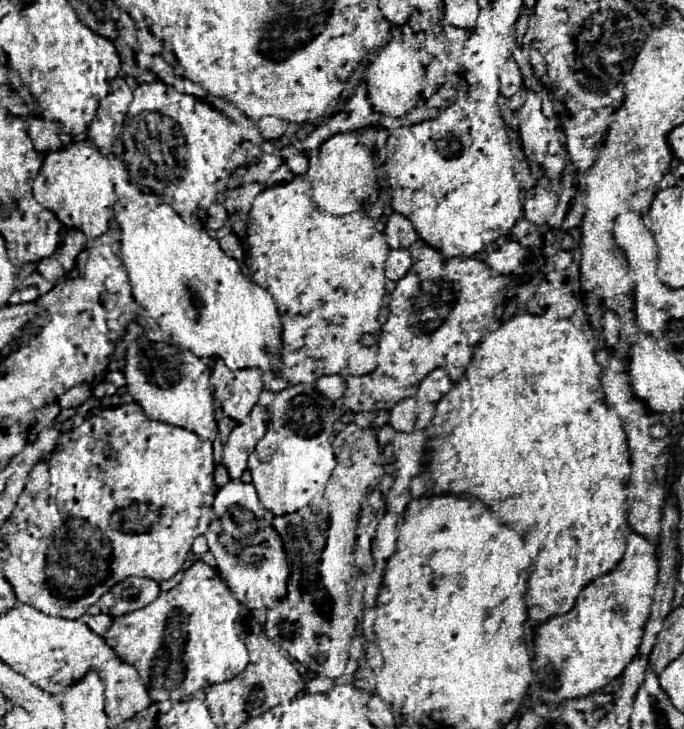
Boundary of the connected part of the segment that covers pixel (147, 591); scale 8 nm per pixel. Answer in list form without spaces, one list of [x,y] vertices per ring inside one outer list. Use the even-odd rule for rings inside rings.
[[[125,578],[113,588],[109,588],[101,598],[99,598],[99,610],[103,614],[109,614],[111,618],[115,616],[125,616],[131,614],[133,610],[139,610],[147,604],[151,604],[161,590],[157,590],[157,582],[149,578]]]

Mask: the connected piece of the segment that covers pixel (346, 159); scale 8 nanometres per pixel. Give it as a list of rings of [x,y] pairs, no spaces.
[[[335,134],[309,154],[307,180],[311,198],[323,212],[331,216],[347,216],[355,212],[371,194],[371,186],[375,182],[373,154],[357,140],[355,134]]]

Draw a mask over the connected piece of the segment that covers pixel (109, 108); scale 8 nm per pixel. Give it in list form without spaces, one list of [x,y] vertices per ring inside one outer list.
[[[115,78],[111,82],[109,94],[103,98],[99,108],[95,110],[93,122],[89,126],[89,136],[95,142],[95,146],[107,148],[115,142],[129,100],[131,100],[129,86],[125,84],[123,78]]]

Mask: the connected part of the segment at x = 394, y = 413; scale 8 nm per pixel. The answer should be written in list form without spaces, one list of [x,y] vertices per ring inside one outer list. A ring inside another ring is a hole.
[[[405,398],[391,408],[391,426],[397,432],[411,432],[417,416],[417,400]]]

